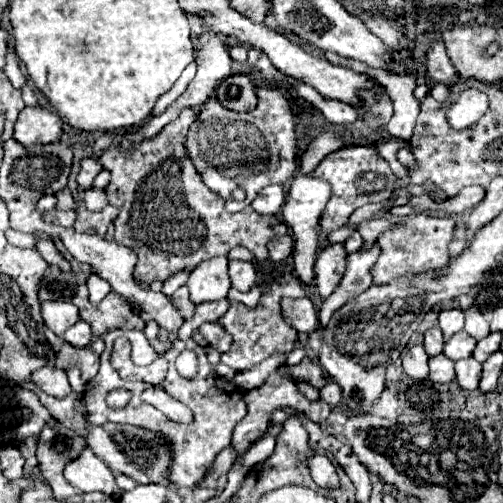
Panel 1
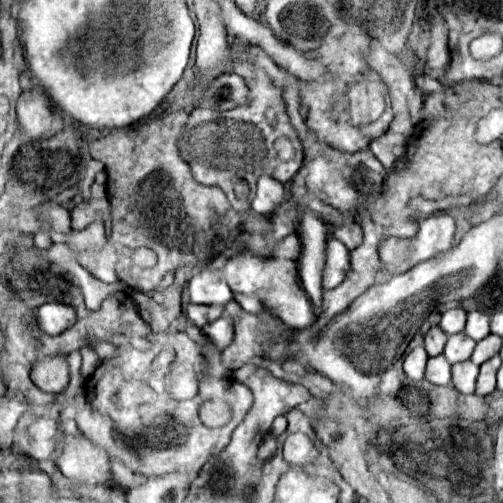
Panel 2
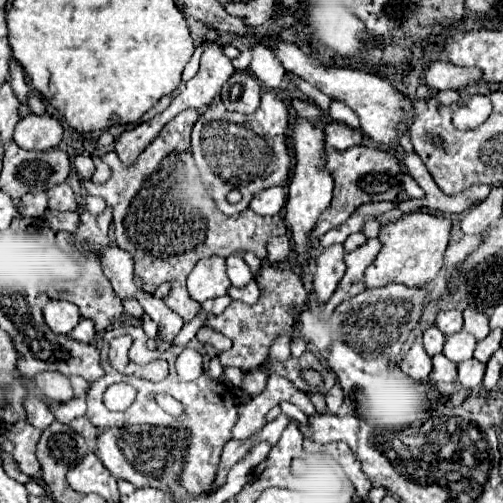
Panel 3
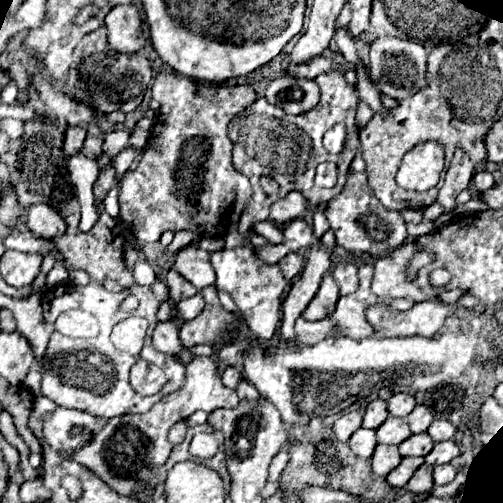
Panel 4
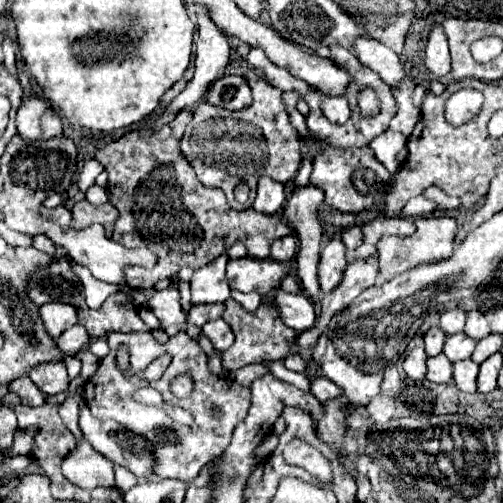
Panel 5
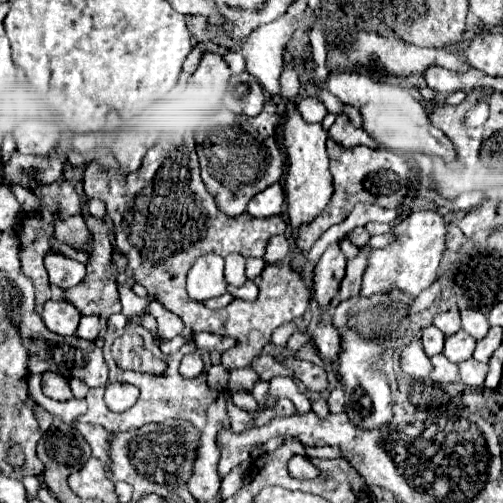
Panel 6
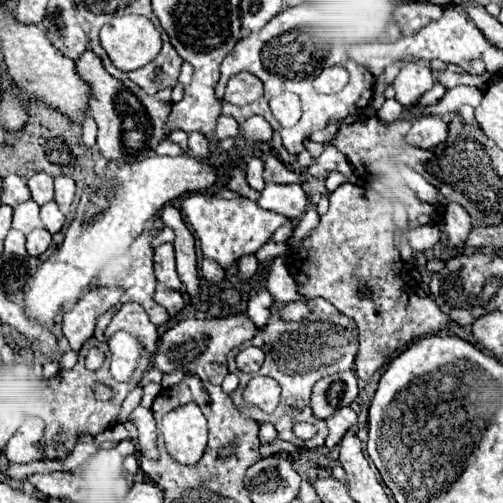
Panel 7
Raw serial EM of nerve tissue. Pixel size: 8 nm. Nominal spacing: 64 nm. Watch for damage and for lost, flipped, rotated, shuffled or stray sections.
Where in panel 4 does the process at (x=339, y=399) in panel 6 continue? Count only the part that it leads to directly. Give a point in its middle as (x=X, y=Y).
(x=245, y=390)

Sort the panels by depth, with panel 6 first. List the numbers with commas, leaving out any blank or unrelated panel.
6, 3, 1, 5, 2, 4, 7

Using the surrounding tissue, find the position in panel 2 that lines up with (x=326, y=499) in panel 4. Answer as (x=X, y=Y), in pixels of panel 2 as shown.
(x=430, y=439)

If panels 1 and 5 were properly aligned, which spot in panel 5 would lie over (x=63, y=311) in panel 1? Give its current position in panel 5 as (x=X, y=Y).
(x=63, y=311)

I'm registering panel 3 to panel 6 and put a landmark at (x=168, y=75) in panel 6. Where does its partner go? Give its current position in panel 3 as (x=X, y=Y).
(x=168, y=75)

